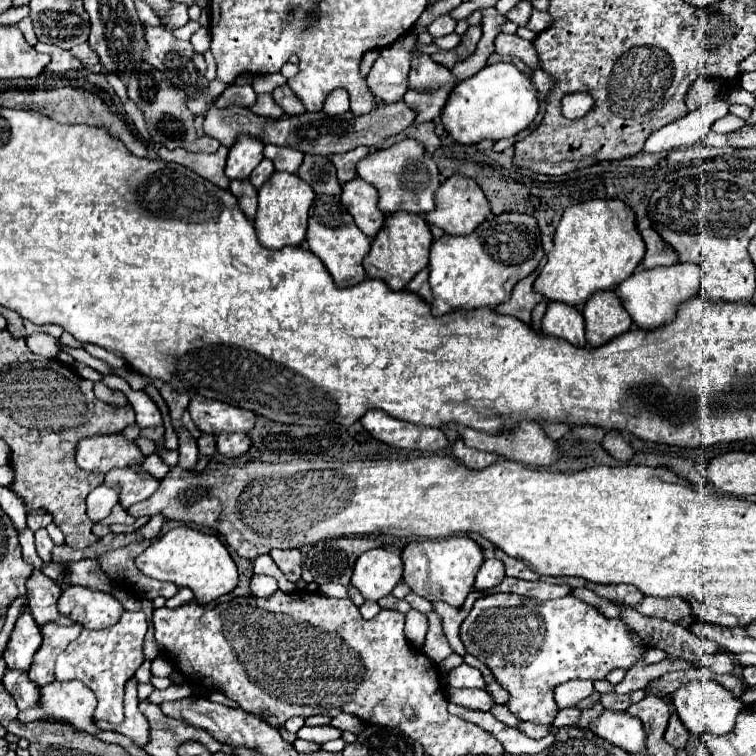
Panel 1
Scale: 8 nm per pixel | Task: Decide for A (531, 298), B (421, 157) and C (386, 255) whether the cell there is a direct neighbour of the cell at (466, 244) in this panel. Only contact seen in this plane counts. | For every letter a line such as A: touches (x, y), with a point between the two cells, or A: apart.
A: touches (514, 287)
B: apart
C: touches (429, 253)

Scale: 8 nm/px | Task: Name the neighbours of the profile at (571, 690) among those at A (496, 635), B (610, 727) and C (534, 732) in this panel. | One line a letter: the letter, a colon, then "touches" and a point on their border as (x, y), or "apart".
A: touches (565, 682)
B: apart
C: apart

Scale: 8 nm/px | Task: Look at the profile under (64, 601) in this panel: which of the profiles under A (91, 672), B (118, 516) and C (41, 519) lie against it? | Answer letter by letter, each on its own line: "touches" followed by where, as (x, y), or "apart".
A: touches (105, 628)
B: apart
C: apart

